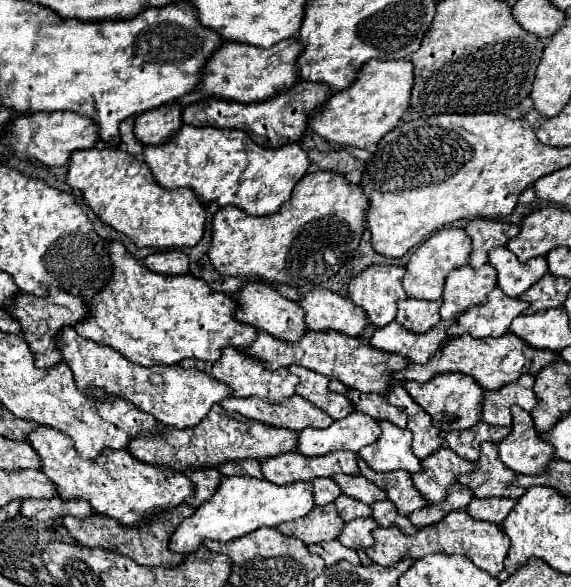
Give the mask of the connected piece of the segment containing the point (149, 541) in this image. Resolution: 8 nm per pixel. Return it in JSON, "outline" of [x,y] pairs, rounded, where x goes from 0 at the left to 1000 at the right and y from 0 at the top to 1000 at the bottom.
{"outline":[[[320,857],[317,864],[292,871],[289,877],[282,877],[282,884],[275,884],[275,891],[264,891],[261,898],[219,898],[198,884],[184,884],[180,877],[163,877],[163,884],[110,884],[110,894],[117,898],[117,905],[124,908],[124,915],[131,915],[135,925],[149,928],[149,932],[170,932],[170,935],[184,935],[184,939],[198,939],[205,945],[219,945],[233,956],[240,956],[243,963],[278,963],[278,966],[310,966],[324,956],[320,942],[303,942],[296,935],[296,918],[306,908],[306,901],[313,898],[313,891],[327,881],[335,881],[342,874],[342,864]]]}

